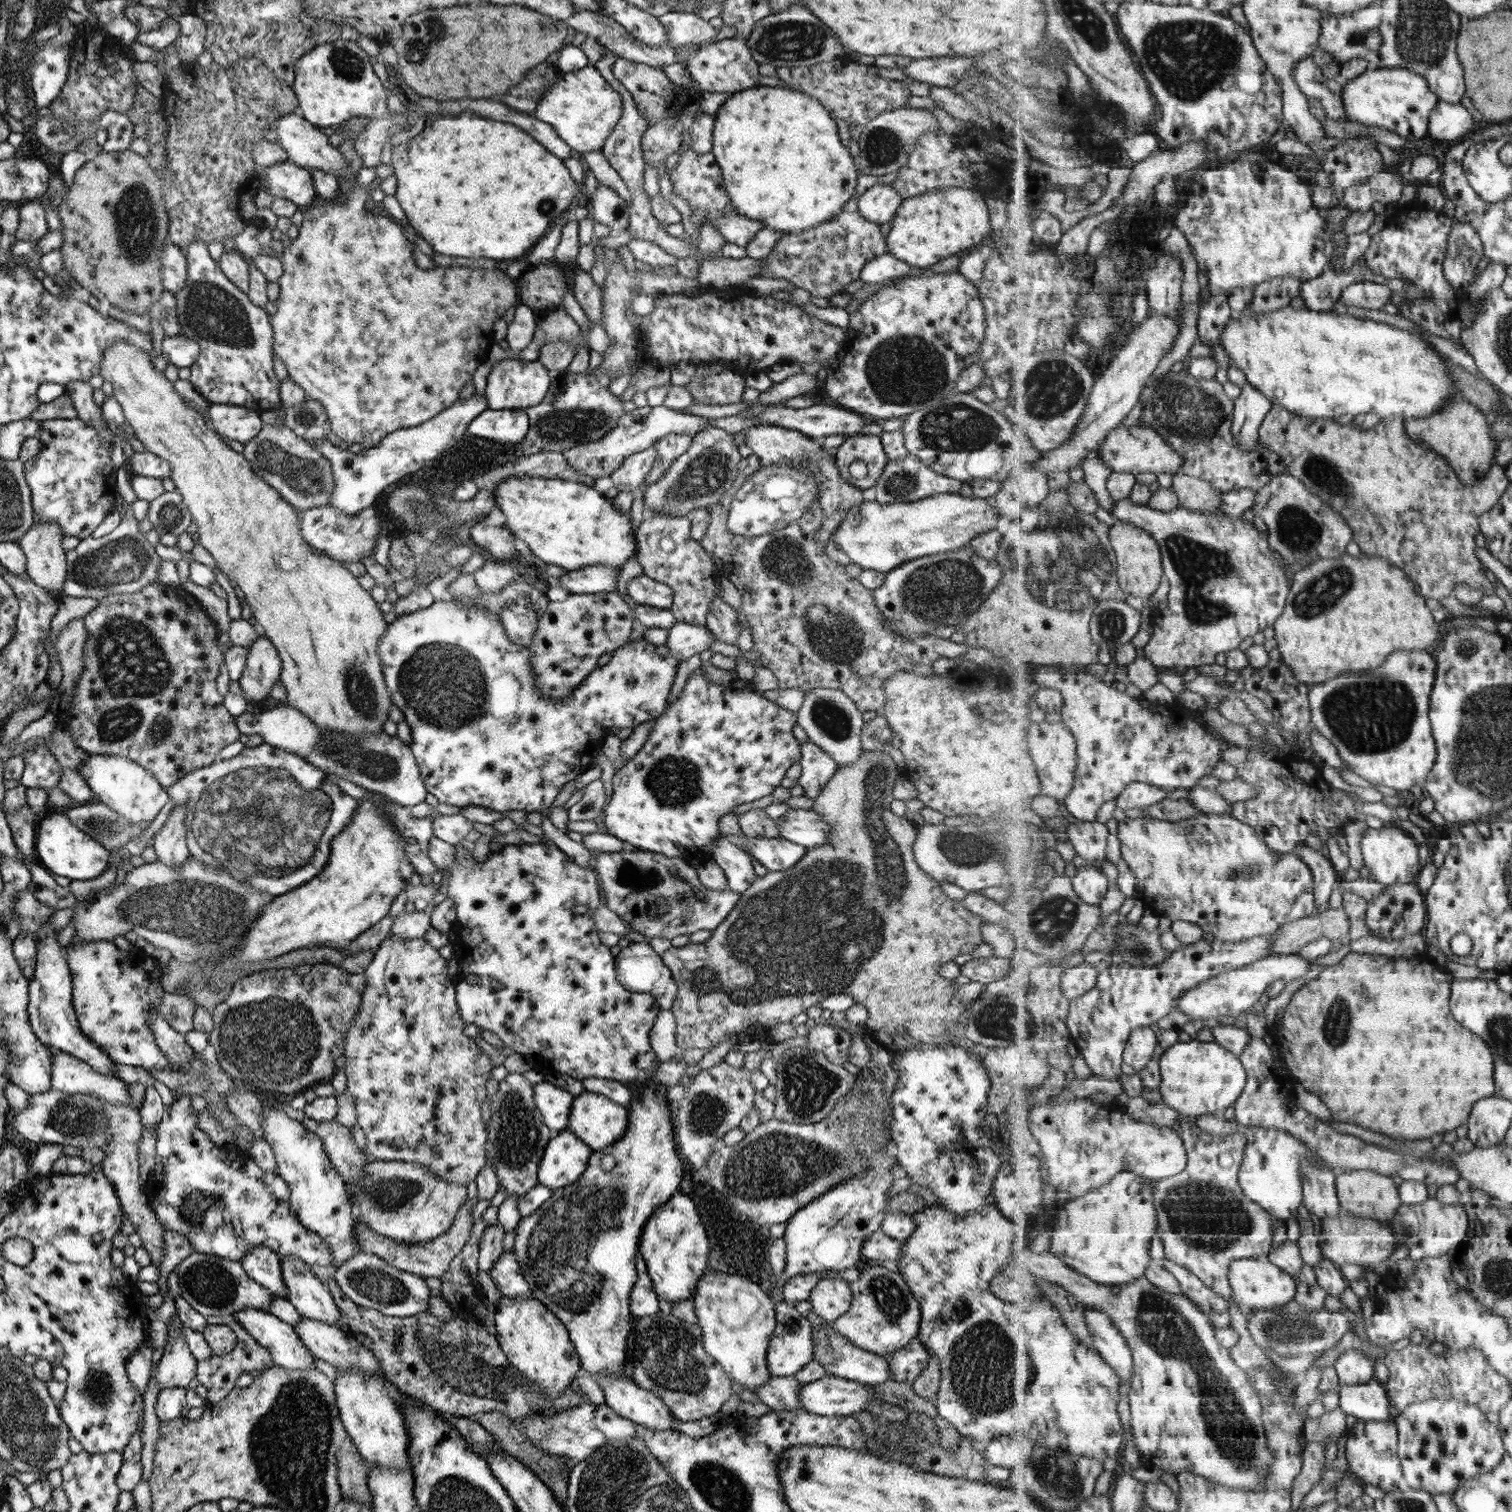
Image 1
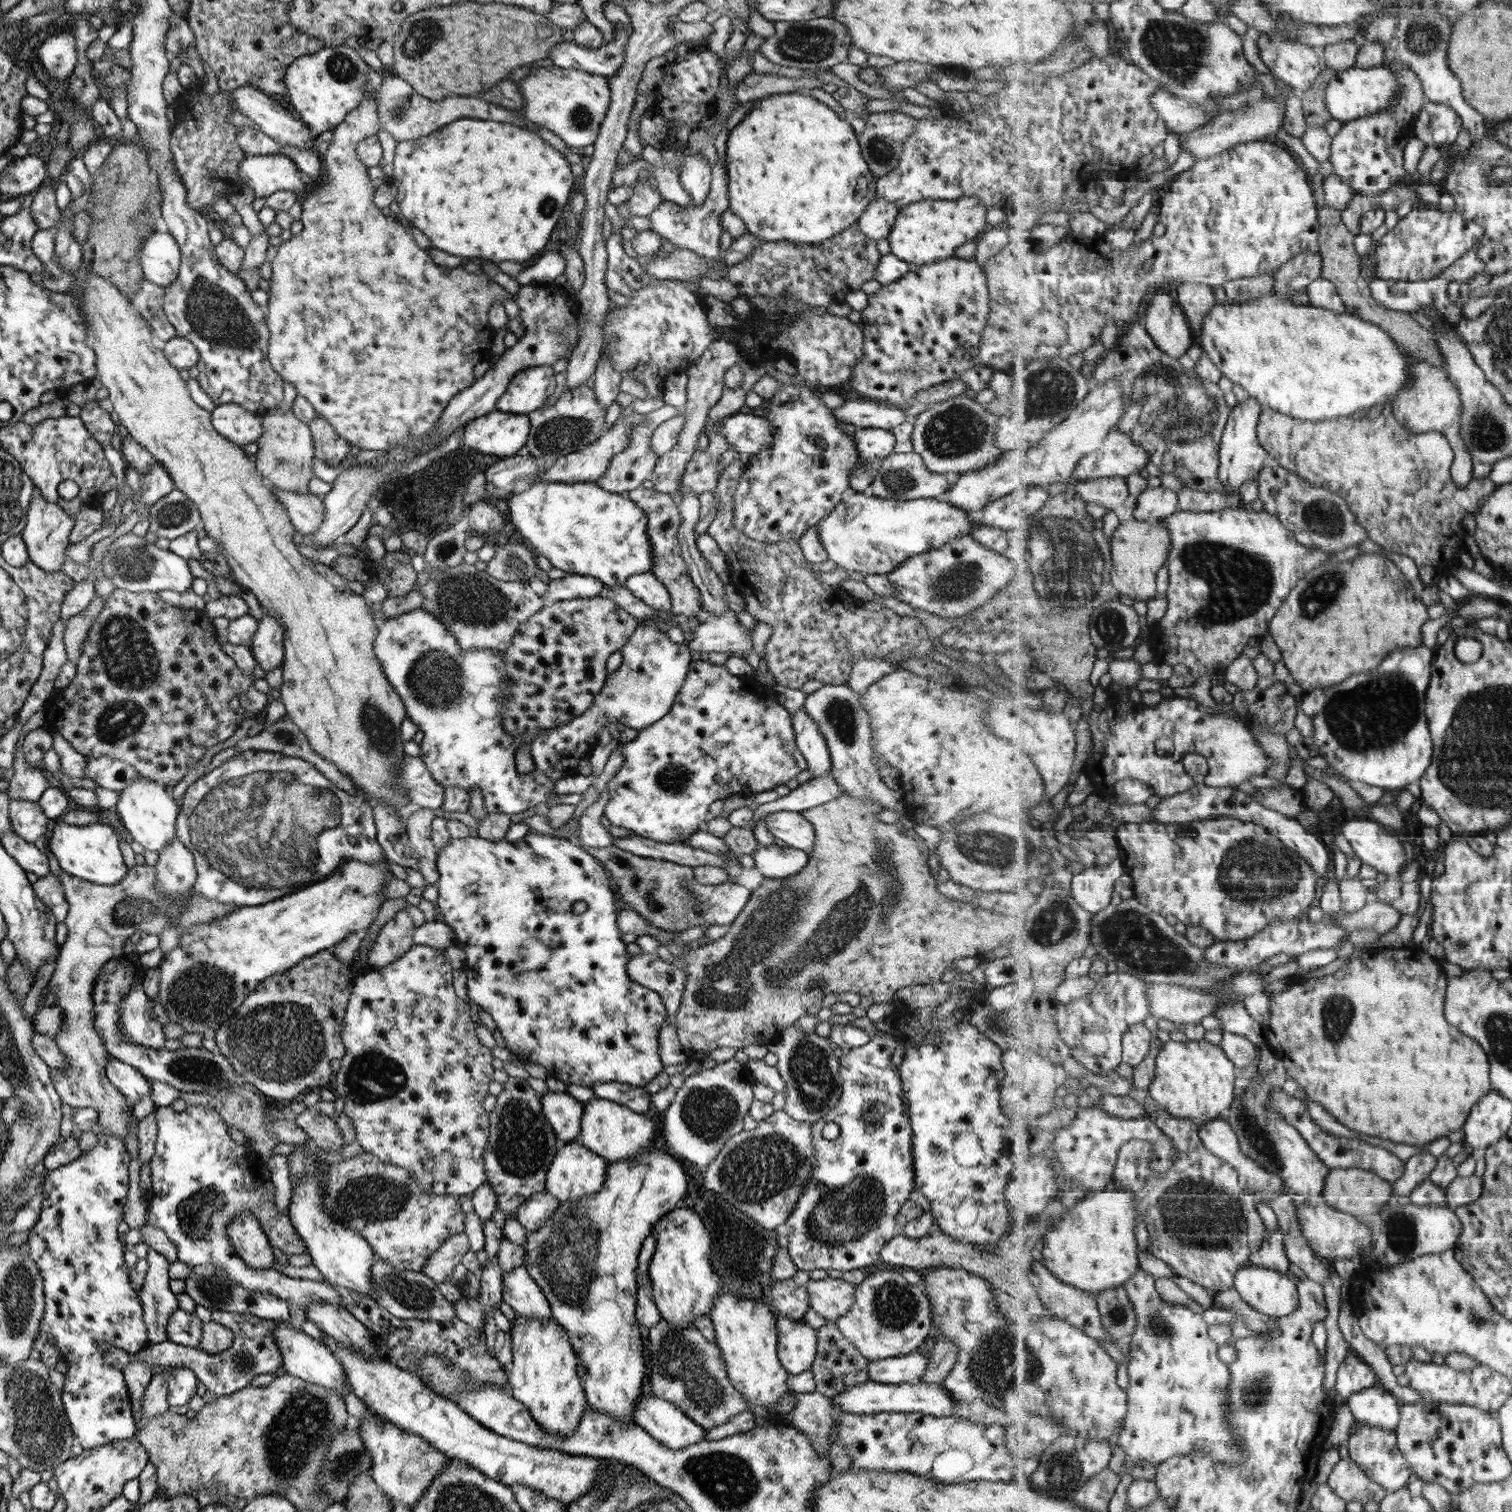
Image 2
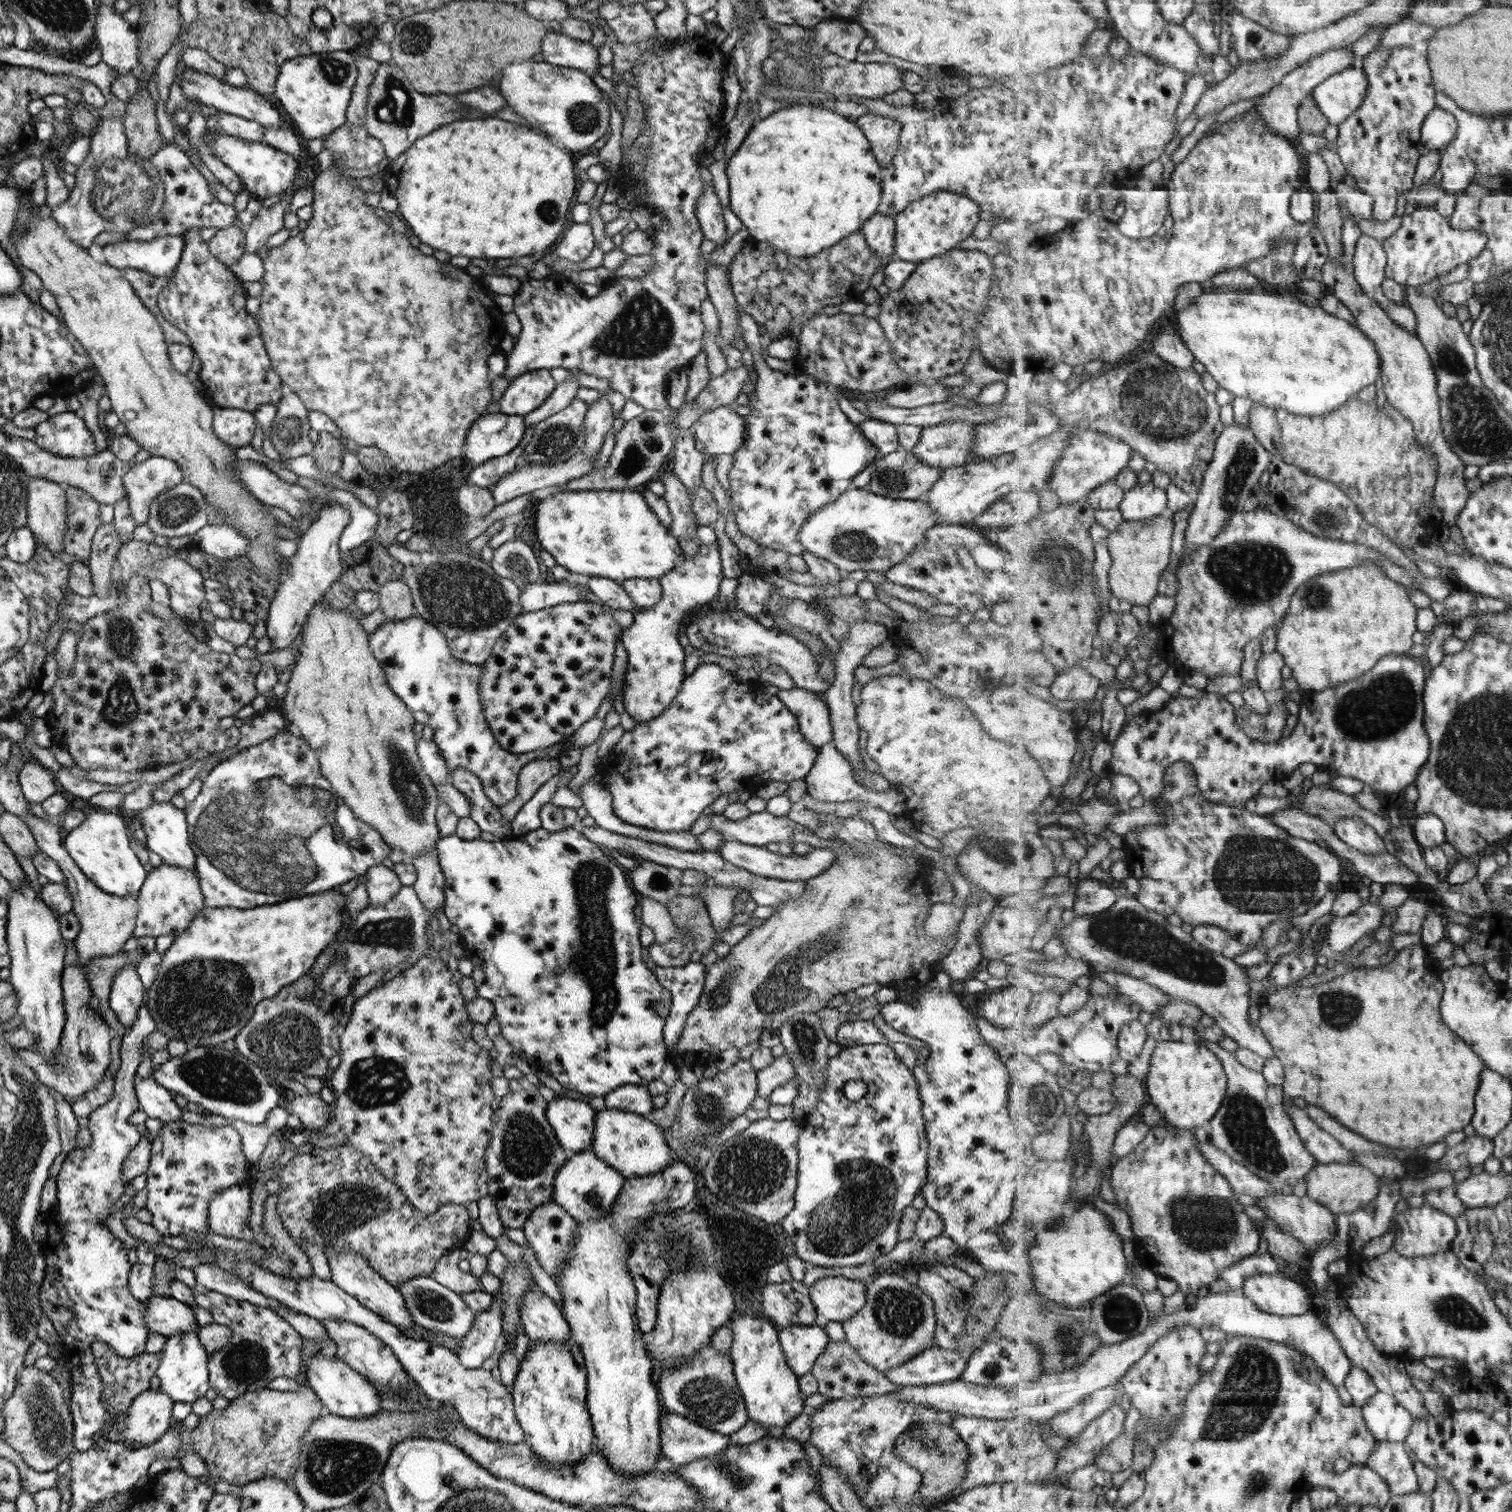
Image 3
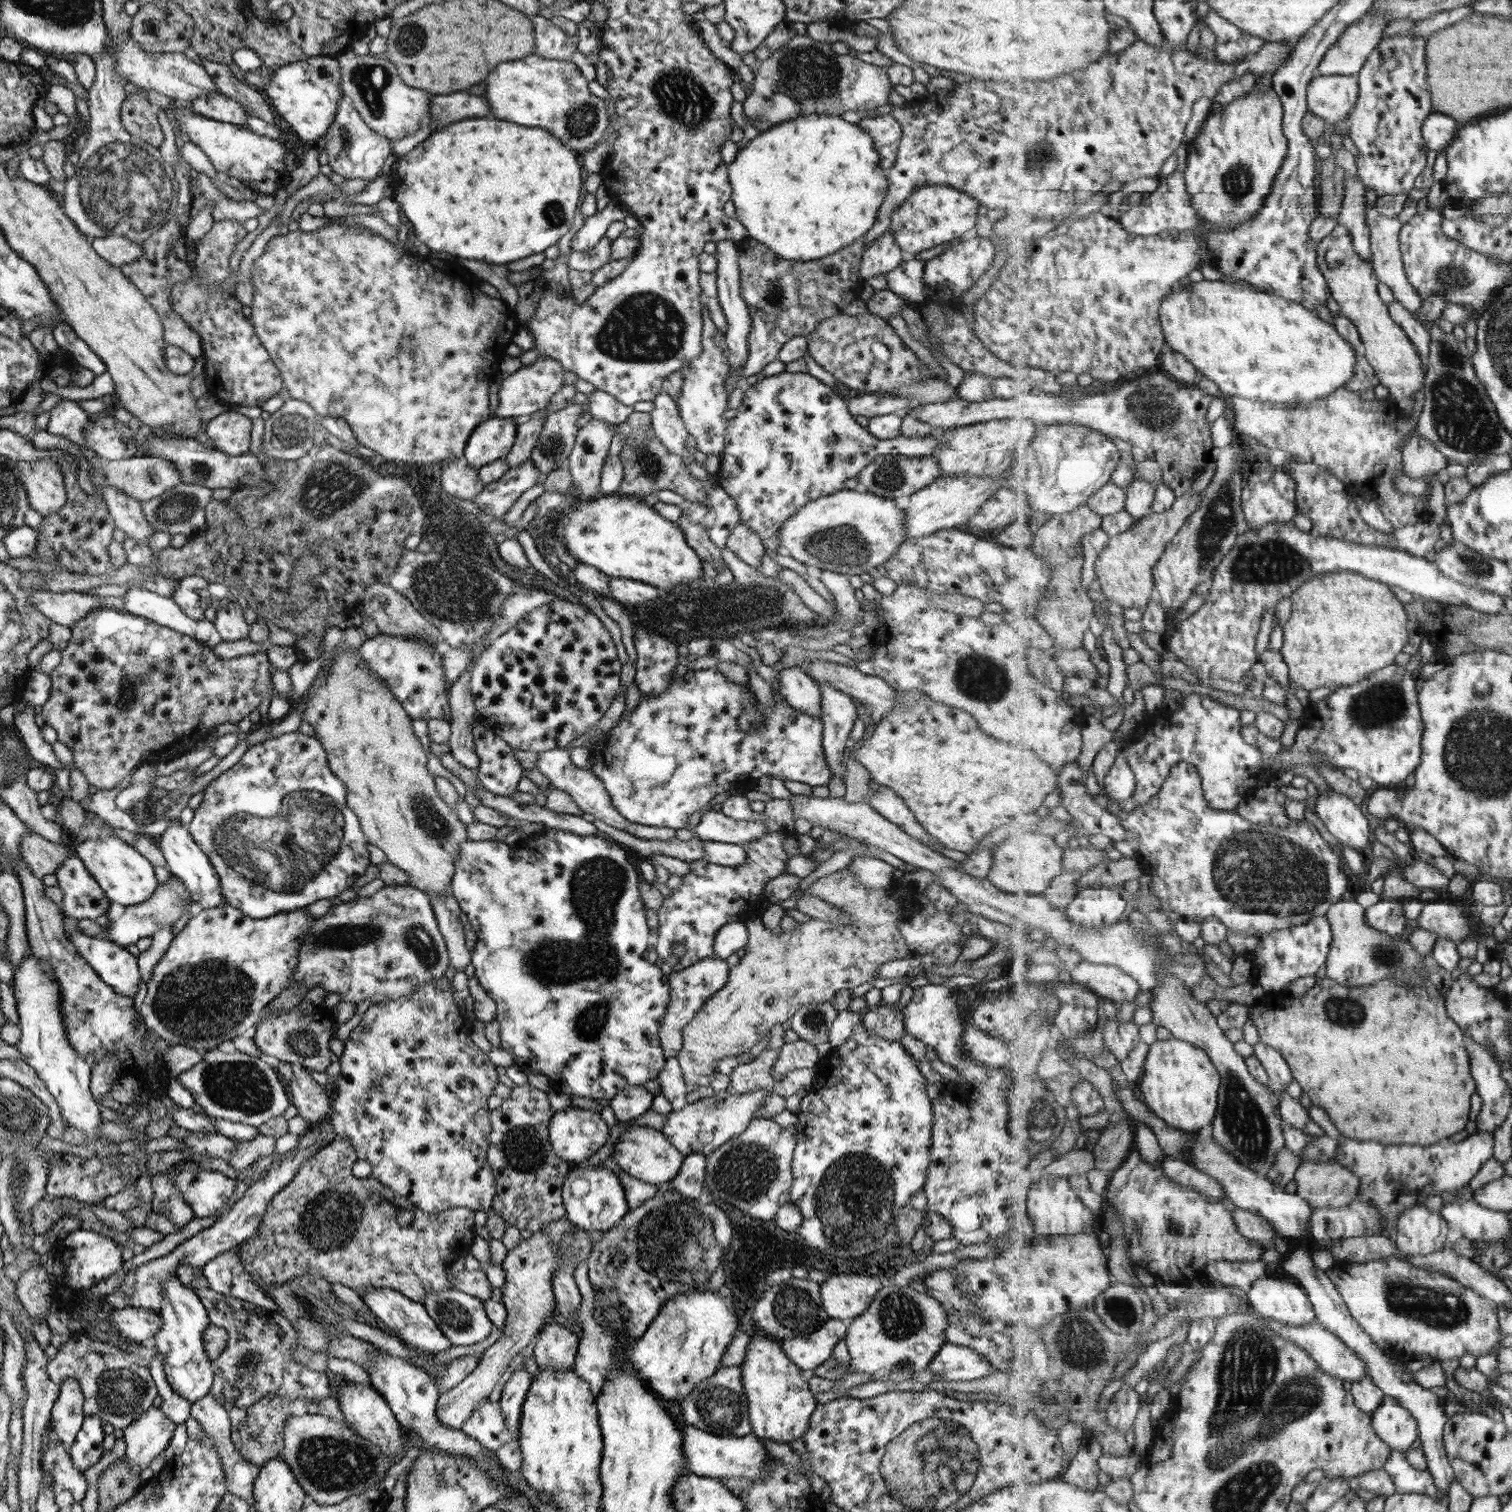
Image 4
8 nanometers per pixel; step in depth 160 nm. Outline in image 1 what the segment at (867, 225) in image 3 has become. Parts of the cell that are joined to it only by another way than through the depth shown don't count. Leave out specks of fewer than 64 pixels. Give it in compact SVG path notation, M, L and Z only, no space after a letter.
M873 184L859 196L854 209L861 217L880 225L893 218L901 202L901 196L891 186Z

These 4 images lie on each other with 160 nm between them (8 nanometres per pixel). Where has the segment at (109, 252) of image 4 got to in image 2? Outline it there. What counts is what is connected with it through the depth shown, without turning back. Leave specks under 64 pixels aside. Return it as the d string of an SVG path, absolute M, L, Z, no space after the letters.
M168 232L151 233L139 247L137 260L144 278L157 286L169 286L177 278L180 253Z

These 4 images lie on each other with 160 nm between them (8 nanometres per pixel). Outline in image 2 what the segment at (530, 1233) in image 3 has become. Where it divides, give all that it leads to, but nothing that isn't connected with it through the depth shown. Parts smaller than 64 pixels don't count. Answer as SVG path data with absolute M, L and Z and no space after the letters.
M547 1191L533 1193L517 1208L516 1222L527 1232L539 1230L557 1210L558 1200Z

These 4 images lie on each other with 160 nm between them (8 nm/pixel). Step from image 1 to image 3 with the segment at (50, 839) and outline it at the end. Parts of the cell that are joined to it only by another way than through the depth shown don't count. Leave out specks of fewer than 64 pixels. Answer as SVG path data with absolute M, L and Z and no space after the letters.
M92 808L84 817L84 821L79 823L78 827L72 828L69 835L64 837L62 845L75 866L82 870L83 875L107 894L120 897L137 896L138 890L146 880L146 870L129 849L129 840L120 815L110 817L105 811Z

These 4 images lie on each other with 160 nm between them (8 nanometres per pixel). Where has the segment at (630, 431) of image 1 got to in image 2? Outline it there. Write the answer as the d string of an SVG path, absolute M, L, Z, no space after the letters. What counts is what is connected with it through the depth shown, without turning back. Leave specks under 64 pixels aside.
M632 412L629 415L618 416L614 423L601 435L597 437L597 440L591 444L585 446L578 452L570 452L565 456L559 457L555 461L548 463L547 469L544 469L542 474L539 475L538 480L544 483L567 483L574 482L588 482L595 483L596 480L605 472L608 462L613 454L621 452L630 441L630 430L636 424L640 424L642 420L646 418L645 415Z

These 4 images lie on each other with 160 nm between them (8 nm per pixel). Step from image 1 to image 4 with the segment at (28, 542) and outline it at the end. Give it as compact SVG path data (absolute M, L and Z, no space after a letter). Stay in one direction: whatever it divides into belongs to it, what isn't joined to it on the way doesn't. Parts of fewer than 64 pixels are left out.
M47 459L32 462L17 460L17 464L30 508L43 517L65 504L63 473L54 462Z

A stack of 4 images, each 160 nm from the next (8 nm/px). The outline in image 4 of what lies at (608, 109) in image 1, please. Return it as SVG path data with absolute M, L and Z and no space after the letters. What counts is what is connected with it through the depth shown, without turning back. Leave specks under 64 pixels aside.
M531 54L523 60L497 64L487 76L485 98L495 118L521 126L545 128L566 148L578 152L593 148L593 143L601 138L609 124L605 102L591 94L587 82L571 61Z

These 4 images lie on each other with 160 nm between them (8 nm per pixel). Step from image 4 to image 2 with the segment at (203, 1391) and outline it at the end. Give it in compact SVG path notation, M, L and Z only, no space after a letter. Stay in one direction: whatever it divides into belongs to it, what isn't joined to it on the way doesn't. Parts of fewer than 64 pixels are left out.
M169 1366L169 1368L166 1401L168 1408L172 1411L178 1406L187 1404L189 1399L195 1395L195 1384L198 1380L193 1371L187 1367Z

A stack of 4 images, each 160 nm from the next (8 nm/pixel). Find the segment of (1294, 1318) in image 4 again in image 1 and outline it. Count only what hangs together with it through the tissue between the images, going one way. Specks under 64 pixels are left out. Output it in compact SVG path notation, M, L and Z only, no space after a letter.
M1251 1257L1239 1259L1230 1266L1230 1285L1232 1297L1240 1304L1255 1309L1277 1309L1293 1301L1297 1294L1297 1277L1273 1264L1269 1258Z

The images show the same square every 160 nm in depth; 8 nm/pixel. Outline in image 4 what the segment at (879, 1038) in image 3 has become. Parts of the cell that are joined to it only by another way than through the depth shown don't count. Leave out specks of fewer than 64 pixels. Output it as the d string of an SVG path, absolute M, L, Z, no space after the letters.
M880 1004L870 1010L865 1009L861 1018L862 1026L866 1027L866 1032L878 1034L887 1040L897 1041L904 1035L902 1020L900 1010L891 1010L891 1008Z

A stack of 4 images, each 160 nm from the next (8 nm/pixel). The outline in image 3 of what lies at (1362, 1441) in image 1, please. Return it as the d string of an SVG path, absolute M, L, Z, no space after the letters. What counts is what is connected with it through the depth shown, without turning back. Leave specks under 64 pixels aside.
M1377 1441L1366 1465L1381 1476L1392 1494L1411 1494L1421 1490L1407 1444L1401 1441Z

